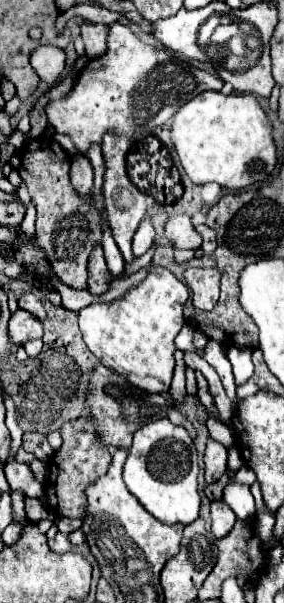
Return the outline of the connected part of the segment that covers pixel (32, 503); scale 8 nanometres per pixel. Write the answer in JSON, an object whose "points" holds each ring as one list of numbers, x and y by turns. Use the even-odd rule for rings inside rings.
{"points":[[25,496,25,510,27,510,27,514,29,514,29,520,35,522,35,524,37,524,39,520,43,520,43,518,49,518,49,520,55,518,55,514,49,510,49,506,41,504,41,502,35,500,35,498,27,498,27,496]]}

